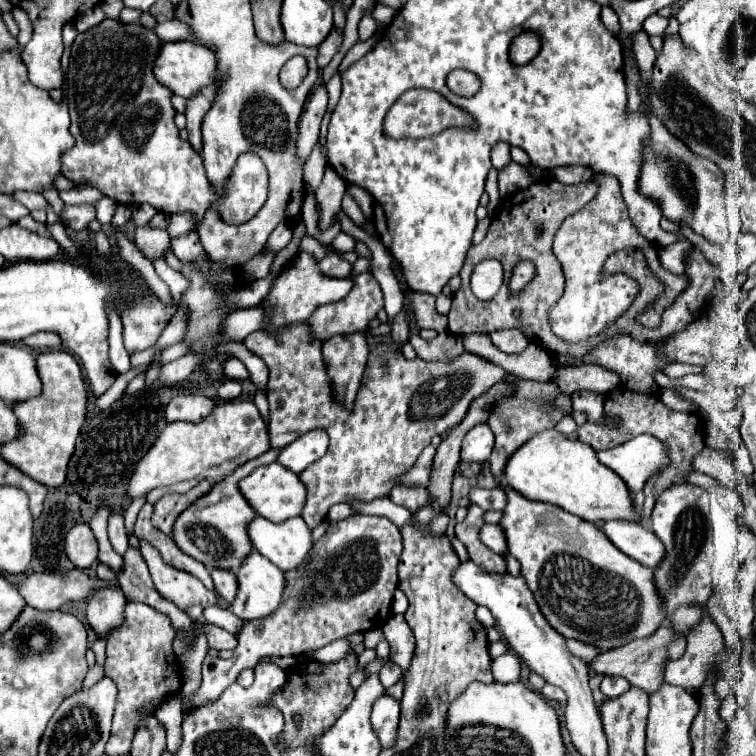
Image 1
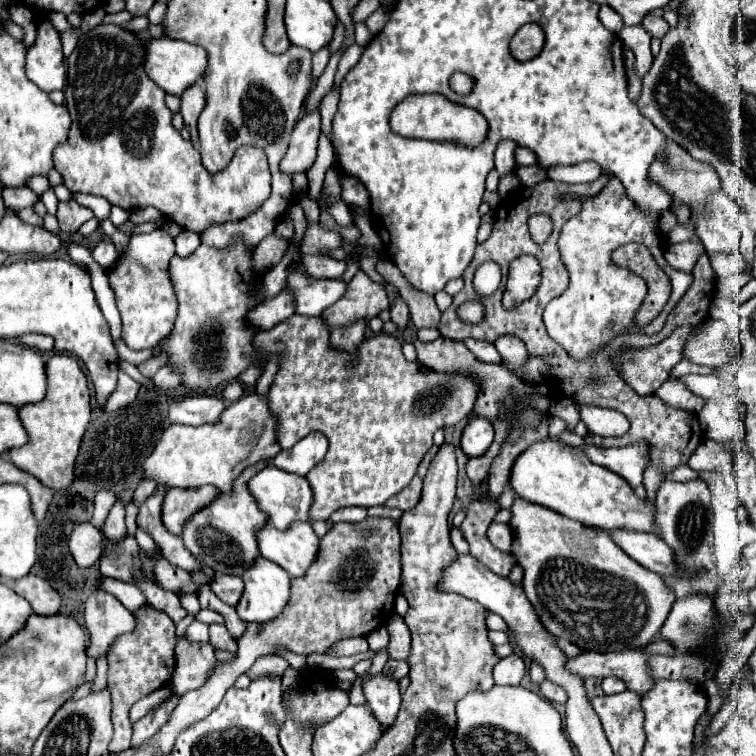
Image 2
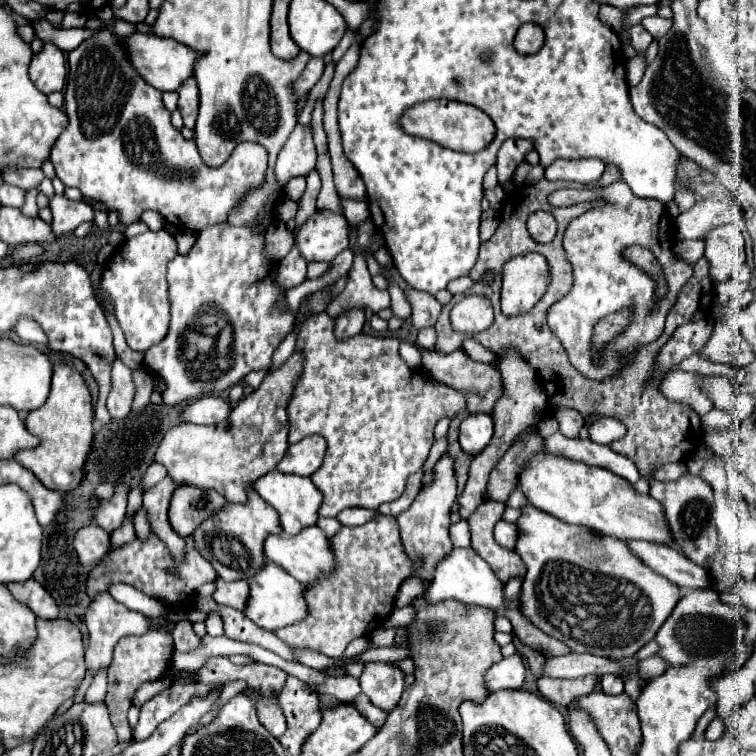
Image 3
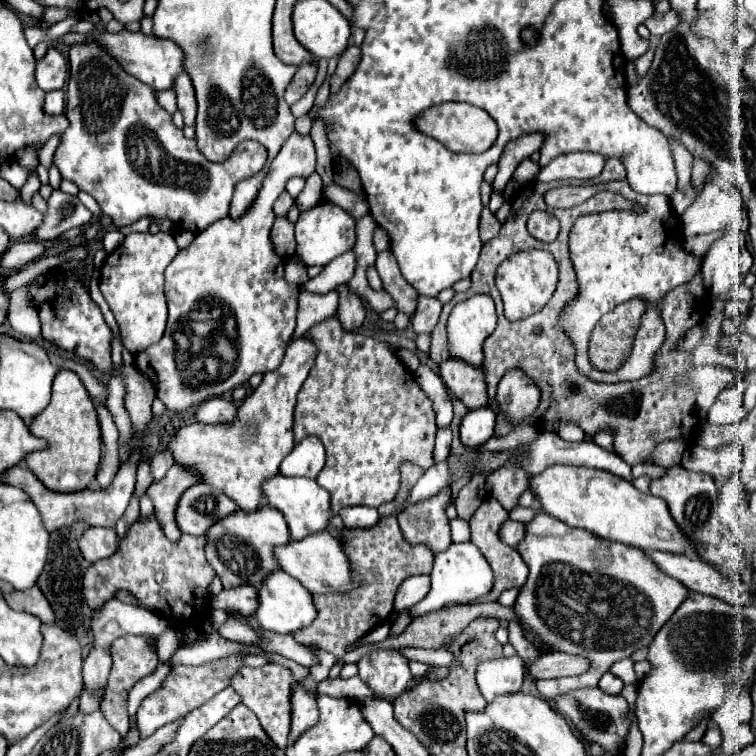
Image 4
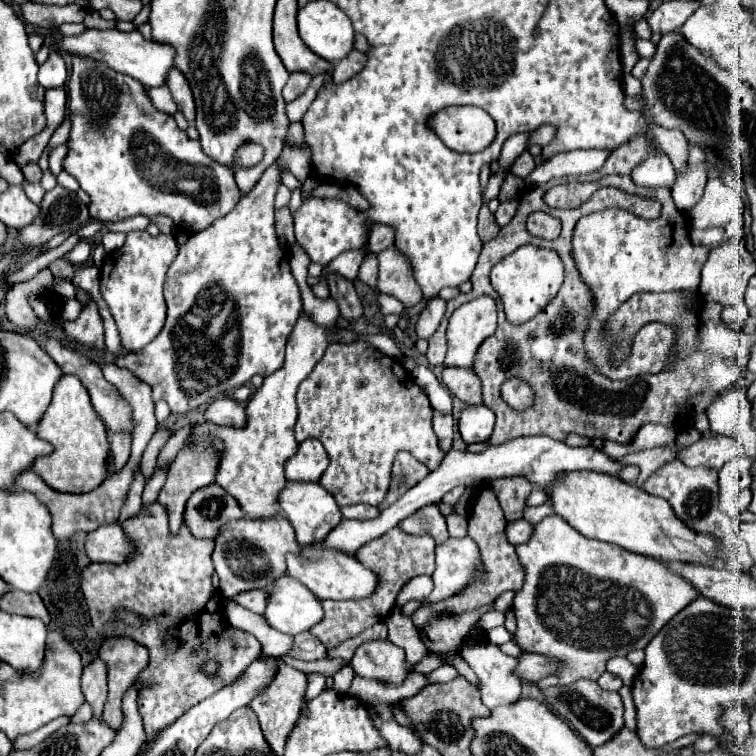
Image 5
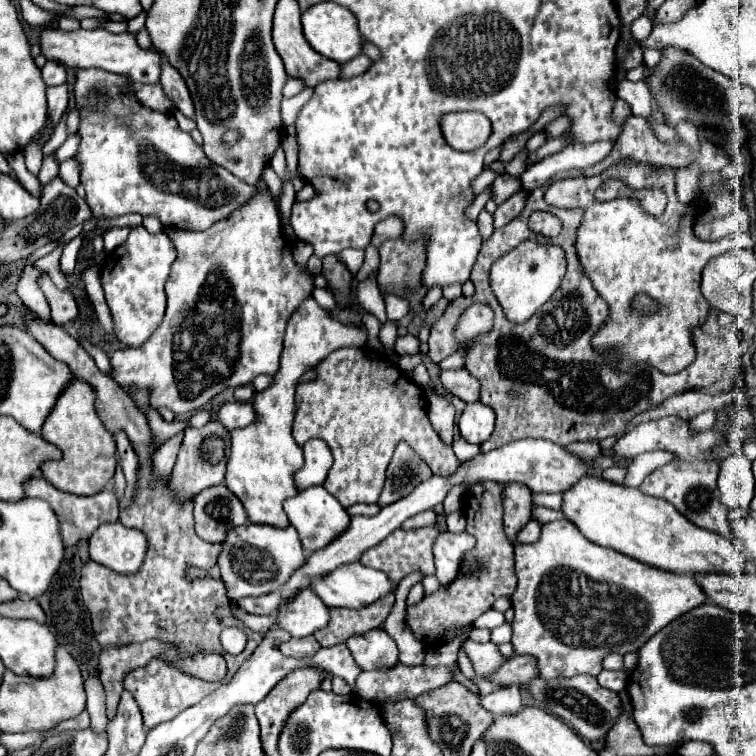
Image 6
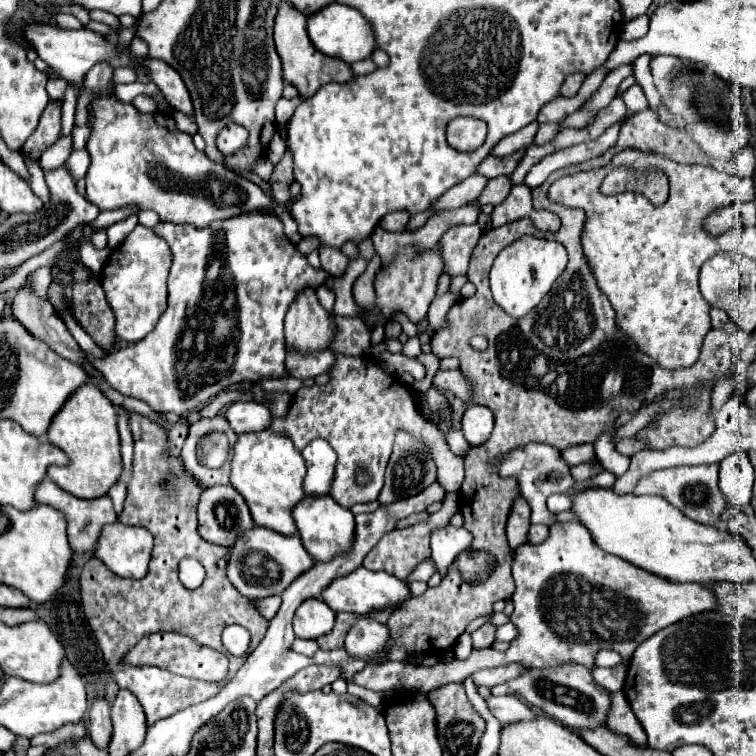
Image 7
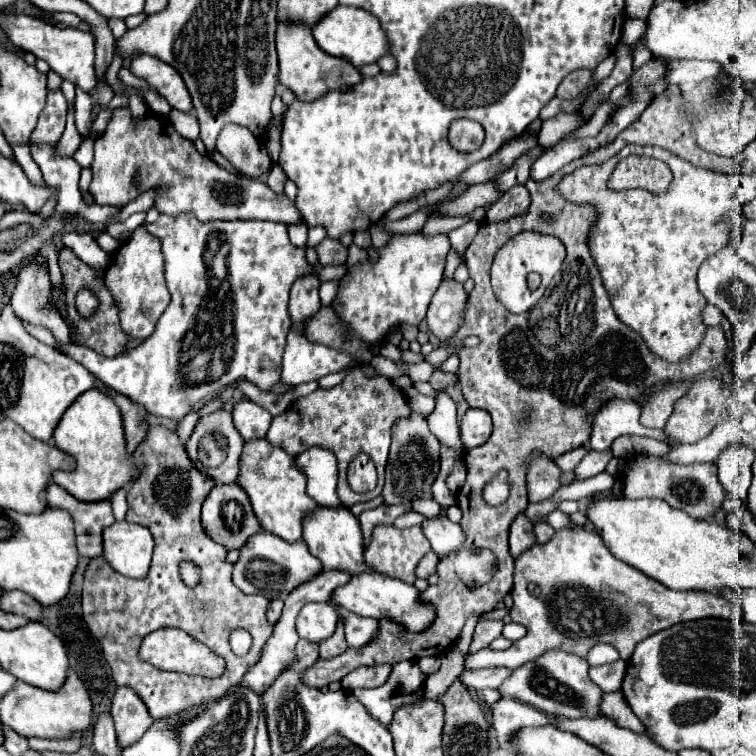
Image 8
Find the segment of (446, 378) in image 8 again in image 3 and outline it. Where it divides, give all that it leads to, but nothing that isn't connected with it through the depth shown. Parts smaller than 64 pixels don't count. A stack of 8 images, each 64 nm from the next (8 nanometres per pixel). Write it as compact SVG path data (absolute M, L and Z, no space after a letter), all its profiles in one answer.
M420 348L420 352L422 352L422 366L426 366L438 382L442 382L458 392L464 392L470 414L480 414L480 412L490 414L492 412L494 402L496 402L496 392L502 392L500 390L500 386L502 386L500 372L492 364L474 362L462 350L454 350L452 354L436 354L436 350L422 350Z

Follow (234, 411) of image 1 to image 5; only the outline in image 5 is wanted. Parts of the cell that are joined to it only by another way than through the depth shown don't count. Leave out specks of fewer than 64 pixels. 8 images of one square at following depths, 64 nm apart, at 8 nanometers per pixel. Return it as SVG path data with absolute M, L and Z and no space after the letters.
M300 312L296 326L292 328L292 332L288 336L286 360L284 360L282 368L276 370L274 374L266 376L262 388L256 390L248 402L248 408L246 408L248 424L244 428L232 428L232 426L224 428L224 426L216 426L212 422L204 422L204 424L198 424L196 428L192 428L194 434L206 432L206 434L218 436L224 442L226 450L224 450L220 468L218 468L216 482L228 494L236 496L236 500L240 502L240 506L244 508L248 518L264 520L264 518L276 518L280 514L278 496L286 486L284 464L298 452L298 442L294 438L294 422L298 416L298 410L296 410L298 384L312 372L312 368L324 356L330 342L352 344L356 340L366 342L380 350L382 354L392 358L400 359L403 356L398 345L386 333L366 334L366 332L362 332L362 334L358 334L358 332L352 332L342 326L322 326L322 324L316 324L310 314Z

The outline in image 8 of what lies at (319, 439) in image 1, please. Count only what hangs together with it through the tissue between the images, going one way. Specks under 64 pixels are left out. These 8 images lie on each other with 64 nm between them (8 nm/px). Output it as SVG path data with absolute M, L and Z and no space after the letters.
M308 448L294 462L308 478L308 494L322 506L342 506L336 494L336 456L324 448Z

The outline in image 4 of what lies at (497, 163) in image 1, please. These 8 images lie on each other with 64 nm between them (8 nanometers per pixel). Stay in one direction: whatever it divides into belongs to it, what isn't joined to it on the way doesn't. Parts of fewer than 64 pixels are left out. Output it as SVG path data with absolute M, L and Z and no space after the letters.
M534 132L534 134L526 134L518 140L508 142L506 148L504 148L504 154L498 162L498 174L492 182L492 190L494 192L502 190L508 184L508 180L512 178L512 172L516 170L516 164L520 164L520 160L528 158L532 152L540 150L544 140L546 140L546 136L542 132Z

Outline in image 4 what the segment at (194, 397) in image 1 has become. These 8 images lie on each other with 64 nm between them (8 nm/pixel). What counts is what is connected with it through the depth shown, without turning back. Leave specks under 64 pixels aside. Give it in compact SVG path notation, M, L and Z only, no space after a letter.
M218 396L218 398L206 400L198 406L196 418L198 418L198 422L206 422L206 424L232 422L236 418L236 410L238 410L238 406L232 400Z

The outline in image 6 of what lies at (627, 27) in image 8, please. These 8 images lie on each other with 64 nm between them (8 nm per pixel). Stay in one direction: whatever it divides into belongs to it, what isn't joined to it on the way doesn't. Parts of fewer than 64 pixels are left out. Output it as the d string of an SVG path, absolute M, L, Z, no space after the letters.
M645 15L640 16L631 25L632 36L637 41L644 40L644 38L646 38L649 35L652 29L652 24L652 19Z

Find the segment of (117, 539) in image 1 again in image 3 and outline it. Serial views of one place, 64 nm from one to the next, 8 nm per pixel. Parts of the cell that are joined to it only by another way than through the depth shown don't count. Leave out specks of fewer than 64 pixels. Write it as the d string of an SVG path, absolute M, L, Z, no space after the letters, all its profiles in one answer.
M118 482L114 486L114 496L110 500L98 500L92 508L92 516L96 524L108 532L114 532L126 516L126 498L128 498L128 484Z

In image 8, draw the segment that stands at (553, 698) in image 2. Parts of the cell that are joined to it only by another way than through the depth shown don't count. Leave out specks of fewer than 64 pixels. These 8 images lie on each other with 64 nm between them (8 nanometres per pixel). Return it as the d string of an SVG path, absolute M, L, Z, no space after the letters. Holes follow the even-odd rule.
M580 528L576 530L558 530L556 536L548 544L536 544L532 550L524 552L520 560L516 560L516 572L514 572L514 588L512 588L512 620L526 626L528 634L520 640L516 640L508 650L494 652L490 648L484 648L476 652L476 656L466 656L464 670L468 668L490 668L490 666L504 666L504 668L518 668L520 664L526 664L528 660L536 660L546 650L560 648L564 652L572 652L576 656L586 656L588 650L594 644L608 642L612 644L622 660L628 660L634 652L634 646L674 624L690 622L690 620L702 620L702 618L720 618L720 620L732 620L734 624L740 624L744 620L742 608L734 602L728 602L724 596L716 592L674 592L670 588L664 588L658 584L658 580L652 580L644 576L640 570L632 568L630 564L618 560L612 556L604 540L596 534L584 532ZM368 666L368 668L356 668L344 680L340 680L342 690L352 688L378 688L388 678L390 666Z

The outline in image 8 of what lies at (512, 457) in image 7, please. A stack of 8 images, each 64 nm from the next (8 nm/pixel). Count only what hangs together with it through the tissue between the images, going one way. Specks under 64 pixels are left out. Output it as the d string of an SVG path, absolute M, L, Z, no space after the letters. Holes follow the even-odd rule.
M538 458L528 468L528 500L542 502L560 488L560 470L554 460ZM554 512L554 514L550 514L550 516L548 516L548 520L546 520L546 522L548 522L548 524L552 524L556 530L575 527L572 520L569 520L568 516L564 513Z

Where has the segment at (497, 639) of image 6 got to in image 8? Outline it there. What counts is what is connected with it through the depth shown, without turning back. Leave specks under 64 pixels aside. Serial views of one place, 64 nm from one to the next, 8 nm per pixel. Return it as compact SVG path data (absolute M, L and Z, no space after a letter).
M514 622L506 624L506 626L504 626L504 632L502 632L502 636L504 636L504 638L510 638L510 640L518 640L518 638L522 638L524 634L526 634L526 628L522 628L520 624L514 624Z

